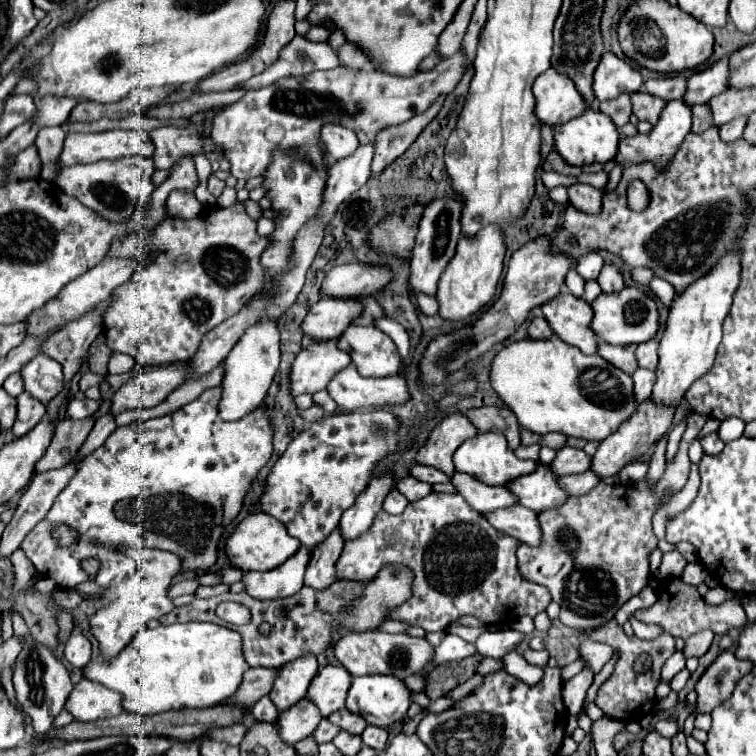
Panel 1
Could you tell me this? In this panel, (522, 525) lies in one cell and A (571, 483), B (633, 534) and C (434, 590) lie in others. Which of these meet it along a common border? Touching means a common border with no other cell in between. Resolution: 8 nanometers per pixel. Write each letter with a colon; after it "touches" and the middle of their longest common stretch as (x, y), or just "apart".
A: apart
B: touches (539, 539)
C: touches (501, 531)

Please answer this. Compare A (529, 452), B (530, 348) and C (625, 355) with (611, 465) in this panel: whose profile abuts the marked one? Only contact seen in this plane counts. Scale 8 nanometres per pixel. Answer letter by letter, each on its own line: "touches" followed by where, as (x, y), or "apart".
A: apart
B: touches (622, 424)
C: apart

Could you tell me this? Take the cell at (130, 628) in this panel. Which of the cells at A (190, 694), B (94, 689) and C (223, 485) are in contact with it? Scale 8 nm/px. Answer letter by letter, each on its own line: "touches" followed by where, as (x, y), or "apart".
A: touches (124, 646)
B: apart
C: touches (168, 551)

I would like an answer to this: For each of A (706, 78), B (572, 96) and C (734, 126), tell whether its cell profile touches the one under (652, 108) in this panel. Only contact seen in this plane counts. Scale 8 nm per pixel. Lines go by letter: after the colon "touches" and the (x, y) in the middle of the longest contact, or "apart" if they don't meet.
A: apart
B: apart
C: apart

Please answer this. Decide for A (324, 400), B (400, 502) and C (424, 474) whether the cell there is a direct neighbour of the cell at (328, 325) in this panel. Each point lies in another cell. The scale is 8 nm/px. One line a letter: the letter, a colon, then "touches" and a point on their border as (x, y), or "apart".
A: apart
B: apart
C: apart

